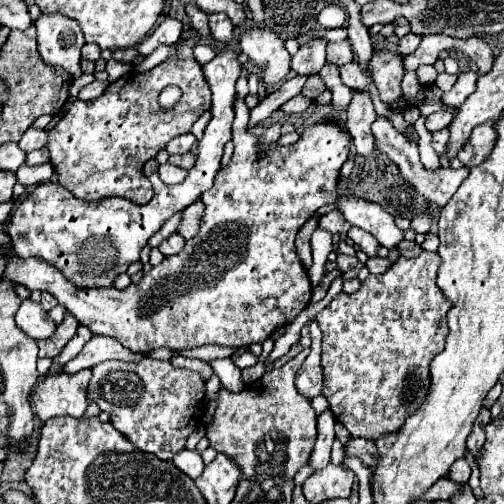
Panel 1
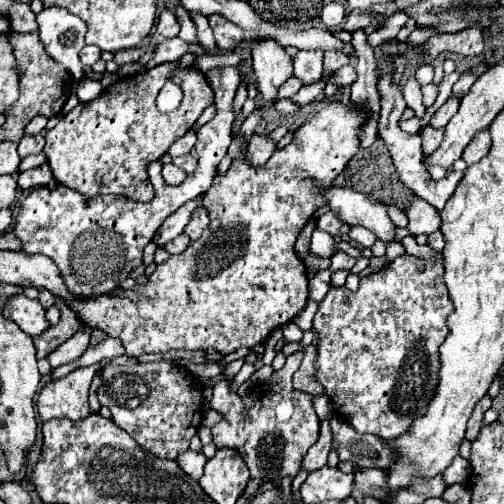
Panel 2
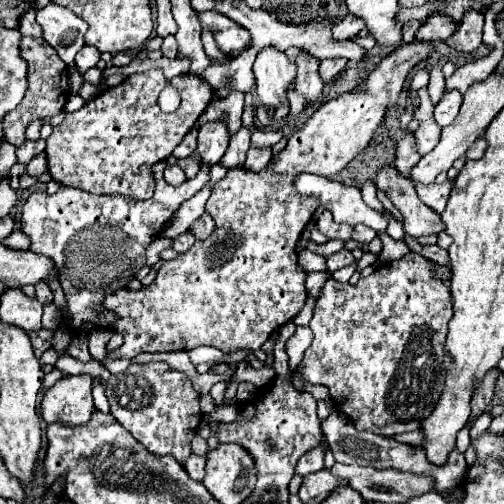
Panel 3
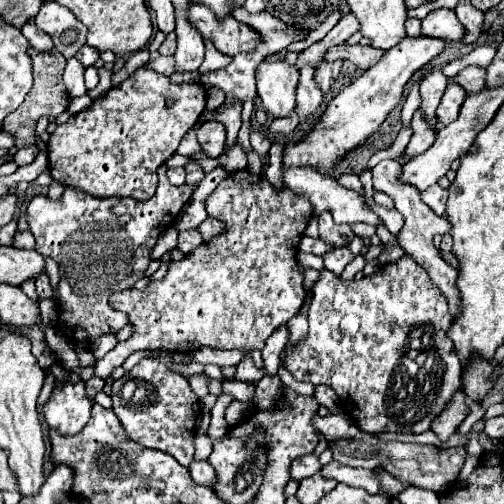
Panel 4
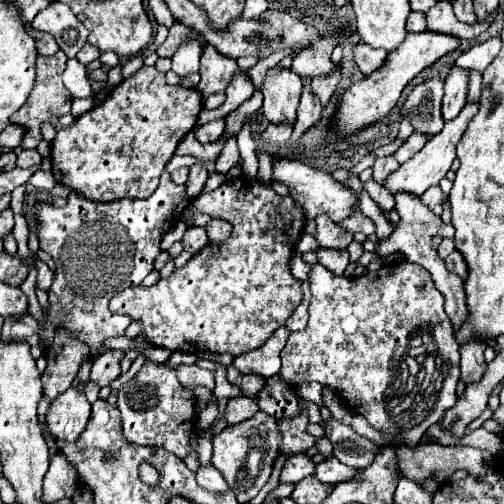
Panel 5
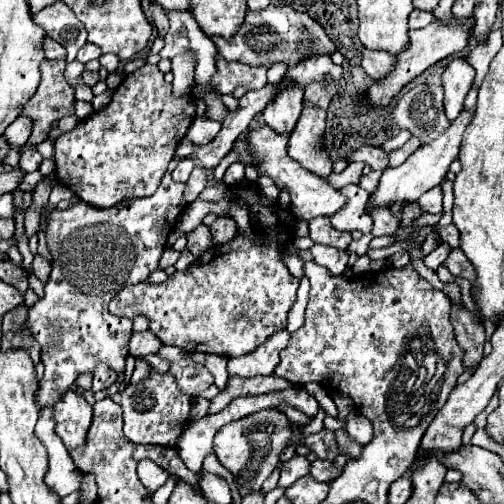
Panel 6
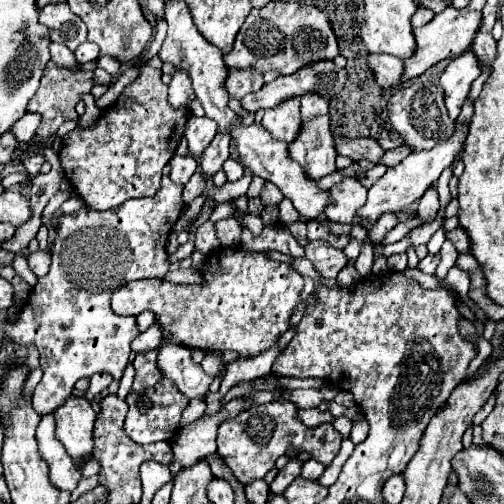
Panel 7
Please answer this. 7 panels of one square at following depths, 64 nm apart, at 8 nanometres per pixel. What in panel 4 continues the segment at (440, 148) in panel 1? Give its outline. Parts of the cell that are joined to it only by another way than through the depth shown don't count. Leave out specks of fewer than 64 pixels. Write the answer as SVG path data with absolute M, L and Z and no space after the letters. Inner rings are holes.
M414 118L412 130L414 130L414 134L412 134L412 138L410 138L410 142L408 142L406 150L404 150L404 156L406 156L406 158L418 156L418 154L422 154L426 148L430 148L430 144L434 142L434 132L436 132L432 126L428 126L428 124L424 122L424 118L422 118L422 120L420 120L420 118Z

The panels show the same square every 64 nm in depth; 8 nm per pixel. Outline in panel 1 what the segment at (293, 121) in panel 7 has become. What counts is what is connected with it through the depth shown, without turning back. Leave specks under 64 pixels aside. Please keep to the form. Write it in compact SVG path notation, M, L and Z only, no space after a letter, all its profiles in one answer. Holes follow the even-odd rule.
M252 28L240 36L240 46L260 70L260 80L266 86L274 86L288 76L290 54L284 48L284 40L276 32Z

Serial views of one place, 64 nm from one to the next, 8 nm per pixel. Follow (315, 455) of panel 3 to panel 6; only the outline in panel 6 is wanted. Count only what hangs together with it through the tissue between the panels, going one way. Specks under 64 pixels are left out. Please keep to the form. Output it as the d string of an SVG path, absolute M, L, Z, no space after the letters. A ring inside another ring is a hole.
M292 458L288 462L284 462L282 470L280 470L280 480L278 480L278 488L288 488L290 484L294 484L298 478L306 476L310 468L310 462L306 458Z

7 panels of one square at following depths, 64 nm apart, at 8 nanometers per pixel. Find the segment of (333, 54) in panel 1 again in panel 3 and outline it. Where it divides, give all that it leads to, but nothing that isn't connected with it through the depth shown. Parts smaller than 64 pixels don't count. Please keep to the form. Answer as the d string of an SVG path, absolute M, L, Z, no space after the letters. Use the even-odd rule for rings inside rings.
M342 58L322 60L322 62L320 62L320 78L322 78L322 82L328 86L344 68L346 68L346 62L344 62Z

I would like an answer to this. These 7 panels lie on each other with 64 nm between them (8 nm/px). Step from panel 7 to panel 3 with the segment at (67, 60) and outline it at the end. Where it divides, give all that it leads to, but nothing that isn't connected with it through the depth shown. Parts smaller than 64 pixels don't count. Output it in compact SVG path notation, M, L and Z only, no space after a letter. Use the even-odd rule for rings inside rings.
M28 10L22 18L20 18L20 28L18 28L24 36L32 36L32 38L42 38L42 28L36 24L36 10Z

